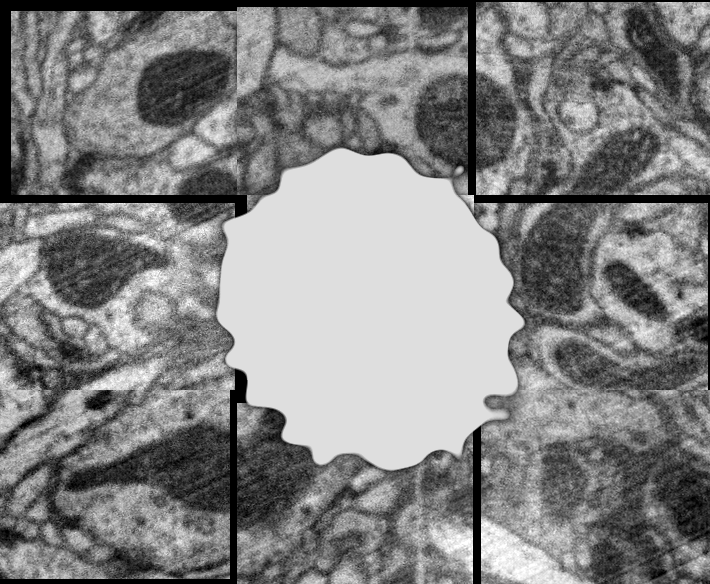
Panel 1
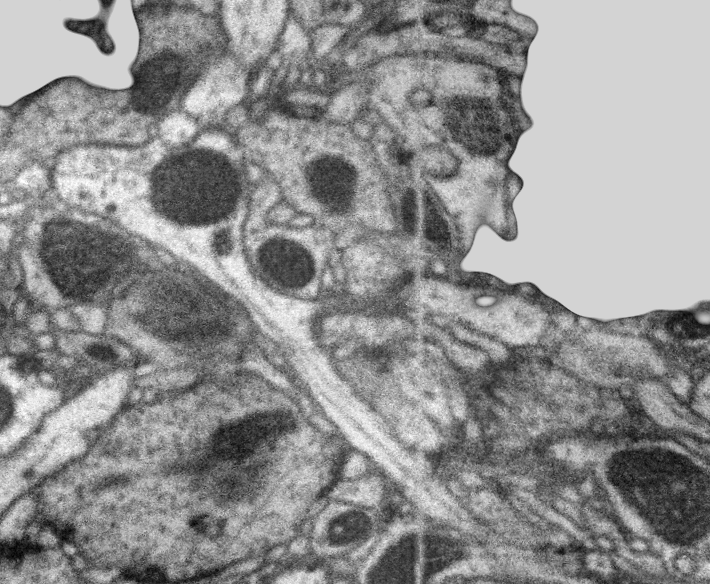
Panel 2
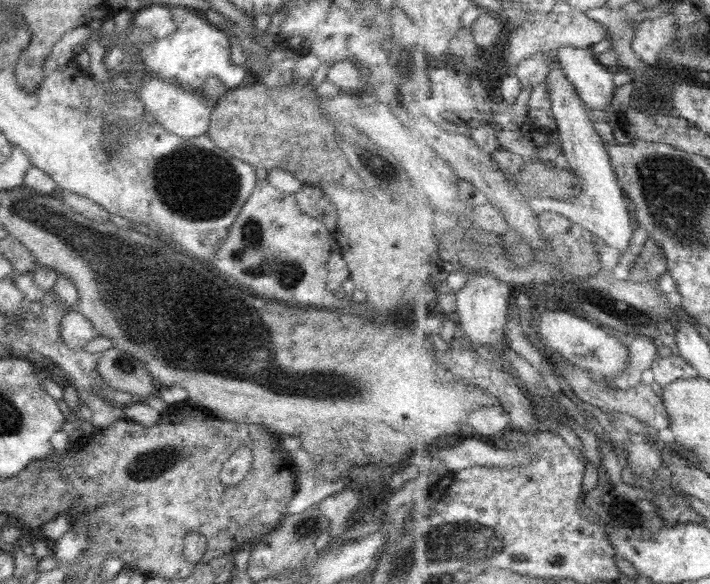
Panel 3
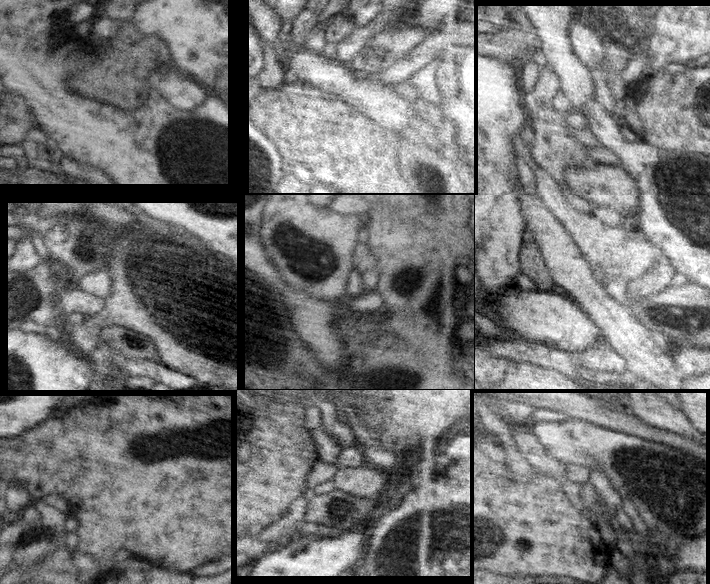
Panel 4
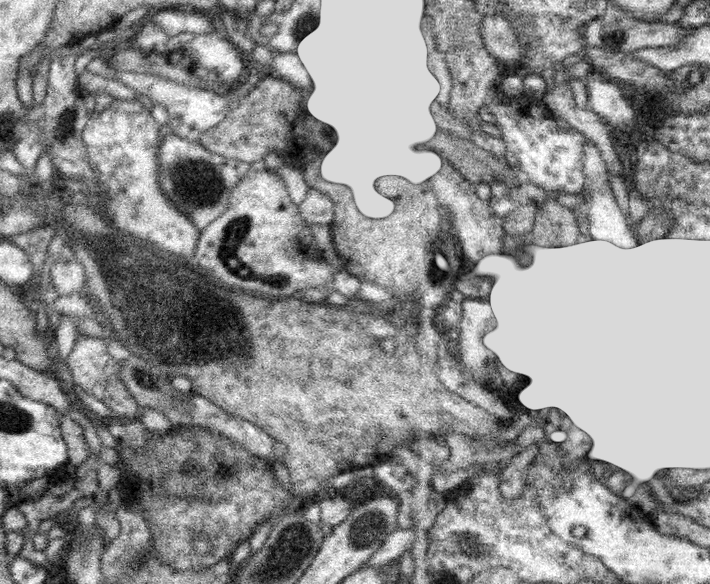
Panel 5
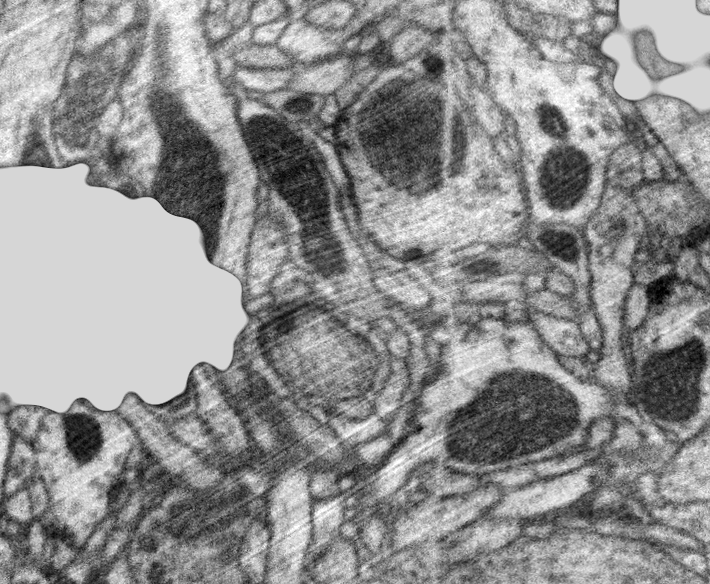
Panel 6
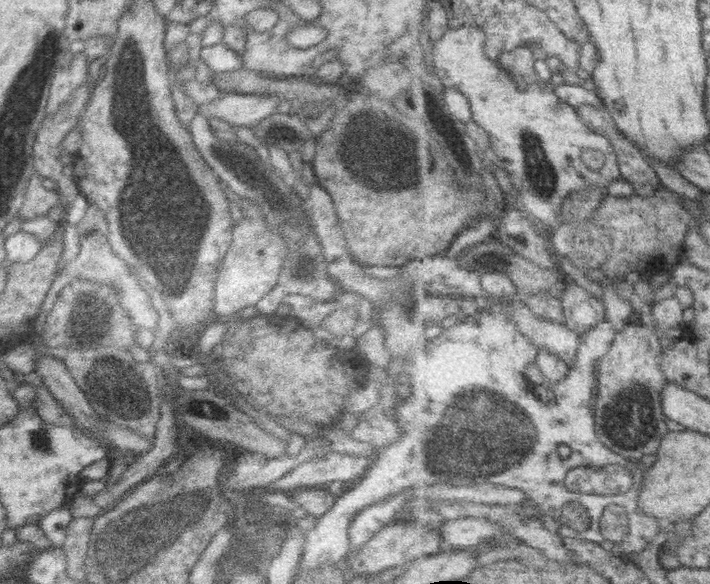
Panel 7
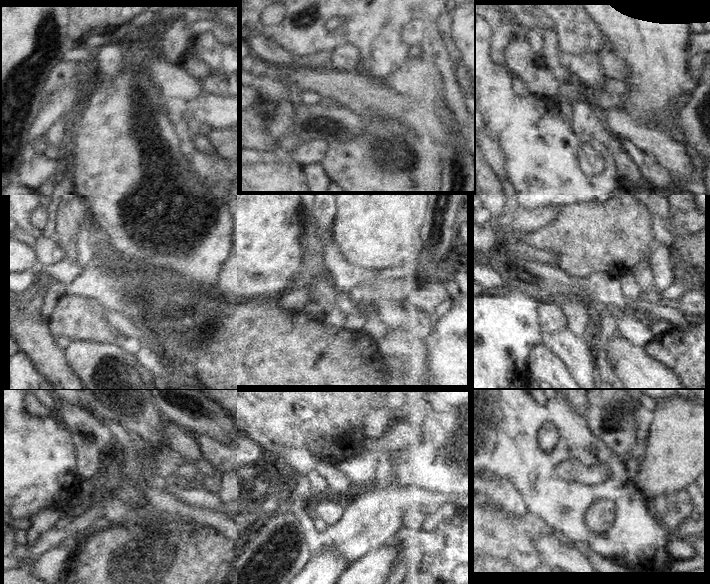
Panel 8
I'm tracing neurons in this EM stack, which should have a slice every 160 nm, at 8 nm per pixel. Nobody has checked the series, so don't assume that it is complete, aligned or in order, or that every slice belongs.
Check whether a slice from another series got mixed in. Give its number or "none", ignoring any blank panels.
none

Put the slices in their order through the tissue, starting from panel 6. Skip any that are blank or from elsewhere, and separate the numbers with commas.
6, 7, 8, 5, 3, 4, 2, 1

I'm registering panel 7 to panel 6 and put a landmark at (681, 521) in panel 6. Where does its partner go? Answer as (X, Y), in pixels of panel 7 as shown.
(644, 547)

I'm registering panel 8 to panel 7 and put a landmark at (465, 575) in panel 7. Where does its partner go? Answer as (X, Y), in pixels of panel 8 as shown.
(451, 583)

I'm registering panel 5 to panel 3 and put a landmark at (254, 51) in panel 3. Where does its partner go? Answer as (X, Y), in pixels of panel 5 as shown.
(257, 49)

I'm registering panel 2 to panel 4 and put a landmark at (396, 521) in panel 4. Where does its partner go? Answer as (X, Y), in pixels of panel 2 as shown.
(390, 539)

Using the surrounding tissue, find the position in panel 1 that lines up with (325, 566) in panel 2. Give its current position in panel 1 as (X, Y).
(324, 579)

